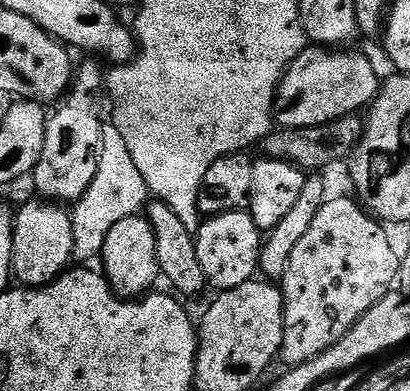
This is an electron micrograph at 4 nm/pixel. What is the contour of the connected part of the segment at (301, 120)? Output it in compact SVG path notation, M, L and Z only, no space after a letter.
M313 44L290 64L277 85L273 101L278 127L294 130L322 126L364 111L372 103L379 89L377 70L363 55L351 51L349 48L326 48Z

